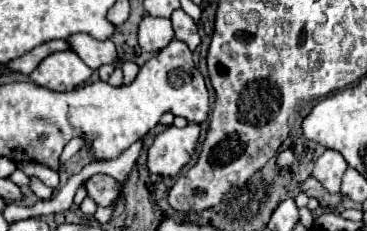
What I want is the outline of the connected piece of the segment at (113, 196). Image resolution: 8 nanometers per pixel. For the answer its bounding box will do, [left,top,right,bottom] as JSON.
[86,175,120,205]

